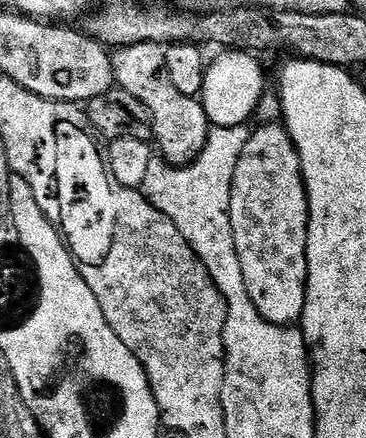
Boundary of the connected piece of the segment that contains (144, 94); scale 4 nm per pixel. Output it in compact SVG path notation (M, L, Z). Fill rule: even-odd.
M139 43L116 50L111 58L116 84L123 91L127 91L127 95L135 95L135 99L139 99L139 103L147 107L153 120L153 141L156 148L159 153L161 148L160 156L176 167L189 165L201 154L211 126L205 108L197 97L188 97L183 95L183 91L175 91L171 79L164 72L165 51L164 45Z

